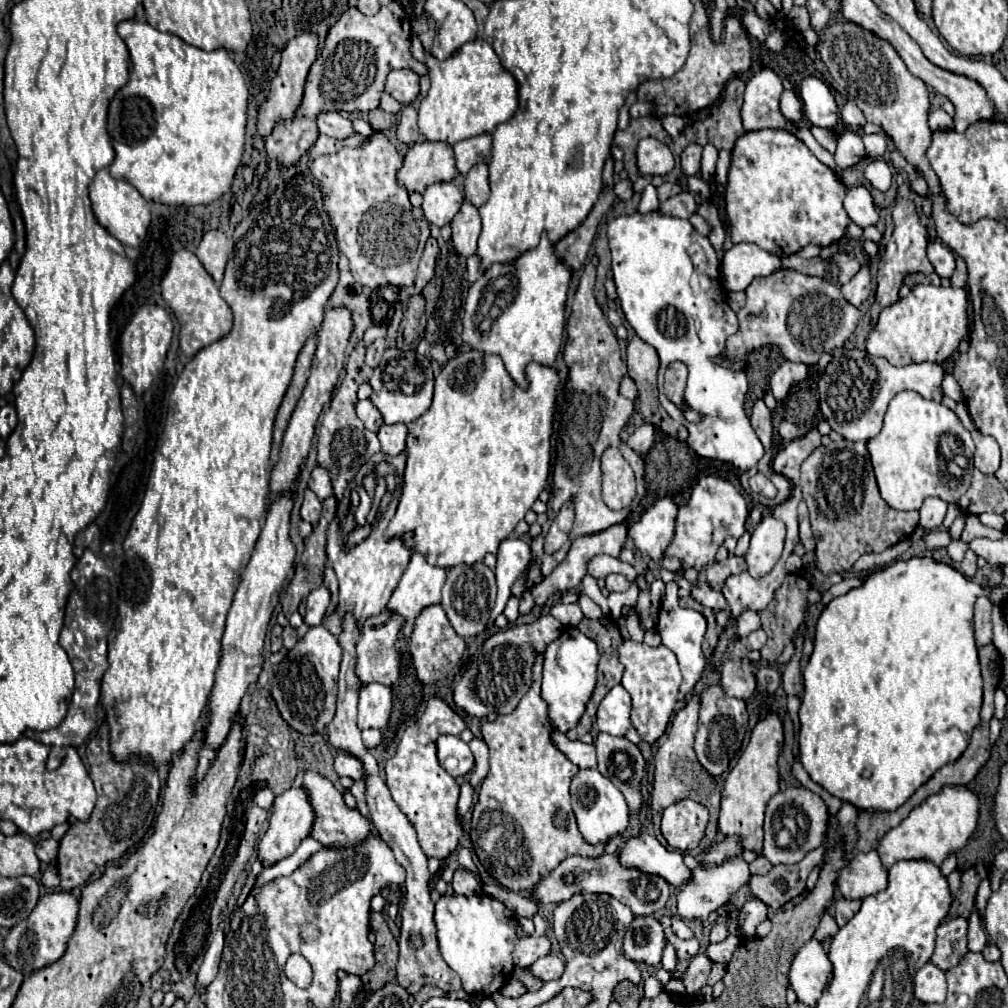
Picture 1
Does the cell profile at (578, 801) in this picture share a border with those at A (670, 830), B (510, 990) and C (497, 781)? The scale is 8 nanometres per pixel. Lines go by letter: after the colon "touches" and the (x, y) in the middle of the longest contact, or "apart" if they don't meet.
A: apart
B: apart
C: touches (575, 817)

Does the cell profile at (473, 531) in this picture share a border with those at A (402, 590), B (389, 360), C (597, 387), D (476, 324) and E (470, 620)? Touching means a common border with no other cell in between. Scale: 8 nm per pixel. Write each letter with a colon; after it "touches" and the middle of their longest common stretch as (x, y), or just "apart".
A: touches (428, 562)
B: touches (431, 402)
C: touches (549, 476)
D: touches (507, 371)
E: touches (464, 563)

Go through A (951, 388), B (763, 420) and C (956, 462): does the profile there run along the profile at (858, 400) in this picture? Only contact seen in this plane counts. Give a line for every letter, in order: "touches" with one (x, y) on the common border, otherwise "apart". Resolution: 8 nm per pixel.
A: touches (941, 385)
B: apart
C: touches (891, 400)

